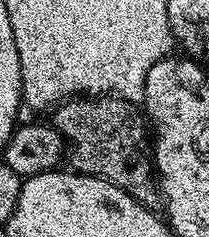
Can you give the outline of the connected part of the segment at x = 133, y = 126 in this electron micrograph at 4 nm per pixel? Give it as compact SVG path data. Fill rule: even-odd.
M117 95L71 97L60 102L53 114L53 125L63 134L69 148L70 170L109 181L149 208L160 206L159 188L148 156L143 156L143 146L149 143L149 127L144 112L136 104Z

